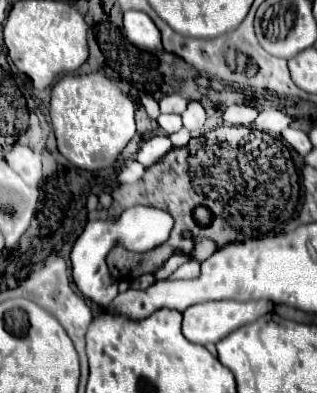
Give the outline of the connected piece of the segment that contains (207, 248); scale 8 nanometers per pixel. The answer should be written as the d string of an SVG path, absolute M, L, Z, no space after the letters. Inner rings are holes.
M197 236L191 258L197 260L197 262L203 262L203 260L207 260L209 256L213 256L213 252L215 252L217 248L219 248L219 246L215 244L215 240L209 240L209 238L205 238L205 236Z

